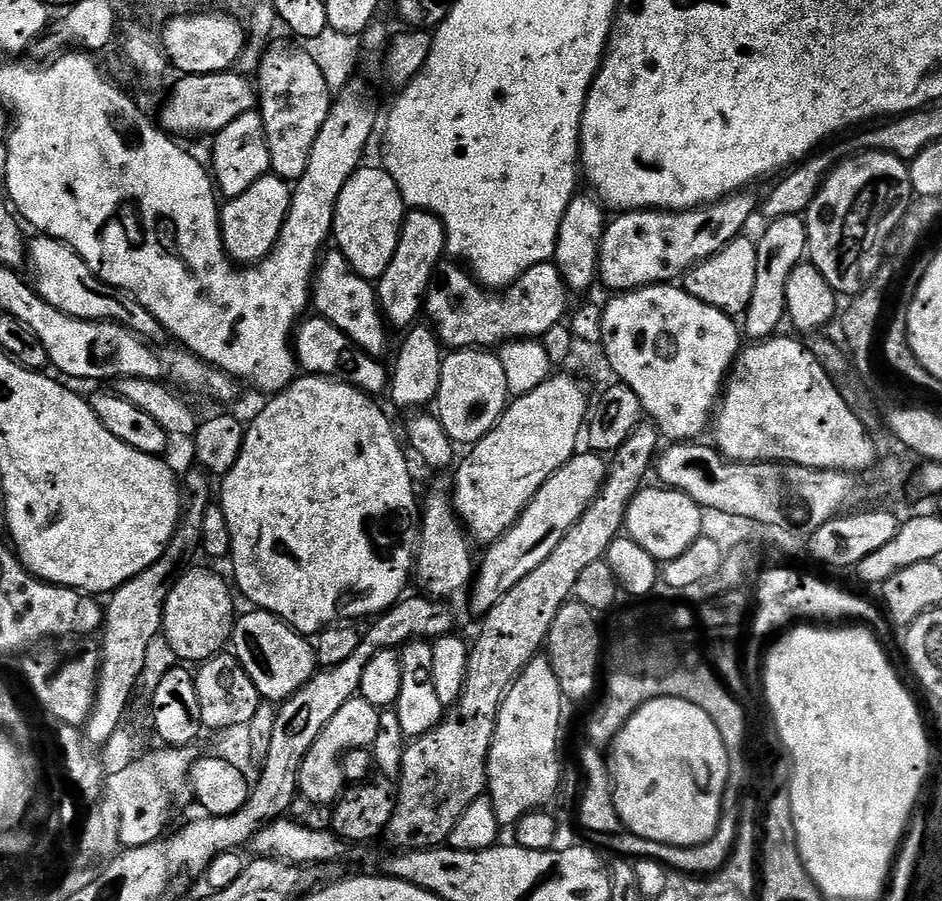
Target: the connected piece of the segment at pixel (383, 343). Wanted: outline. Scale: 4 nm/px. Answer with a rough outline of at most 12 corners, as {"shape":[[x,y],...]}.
{"shape":[[339,250],[321,259],[315,311],[377,358],[389,329],[373,281]]}

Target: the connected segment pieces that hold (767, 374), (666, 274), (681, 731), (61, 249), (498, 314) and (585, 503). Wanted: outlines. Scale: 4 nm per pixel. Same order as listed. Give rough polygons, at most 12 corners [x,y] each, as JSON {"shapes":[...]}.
{"shapes":[[[803,339],[749,343],[715,447],[864,474],[869,429]],[[752,190],[607,221],[609,293],[679,281],[745,231]],[[694,702],[611,745],[619,823],[687,850],[718,830],[729,748]],[[37,235],[30,280],[41,300],[79,320],[109,320],[142,340],[158,318],[102,282],[70,245]],[[552,262],[503,290],[459,263],[423,311],[445,349],[544,338],[569,290]],[[580,450],[483,549],[470,588],[483,618],[566,538],[604,485]]]}

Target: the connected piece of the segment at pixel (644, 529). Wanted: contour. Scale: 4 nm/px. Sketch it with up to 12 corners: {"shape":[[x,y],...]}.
{"shape":[[645,486],[629,539],[657,562],[694,546],[705,513],[686,494]]}

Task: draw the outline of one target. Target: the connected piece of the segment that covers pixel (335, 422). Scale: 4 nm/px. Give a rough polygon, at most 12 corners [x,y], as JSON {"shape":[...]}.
{"shape":[[301,375],[218,503],[235,587],[305,638],[414,572],[388,416]]}

